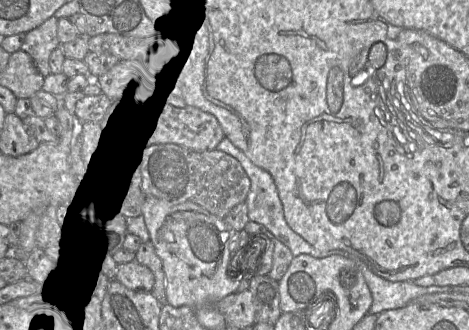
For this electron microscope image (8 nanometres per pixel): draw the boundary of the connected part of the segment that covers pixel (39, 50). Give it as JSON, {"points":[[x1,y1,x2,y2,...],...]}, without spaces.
{"points":[[50,17,37,28,25,35,21,50,27,52,43,77,51,74,49,58,54,49,60,46,58,39,58,19]]}

